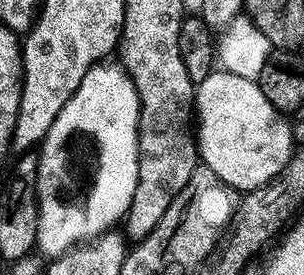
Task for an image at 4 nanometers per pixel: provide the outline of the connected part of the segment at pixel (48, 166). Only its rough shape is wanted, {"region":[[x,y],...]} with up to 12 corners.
{"region":[[94,64],[39,142],[35,249],[129,212],[141,104]]}

